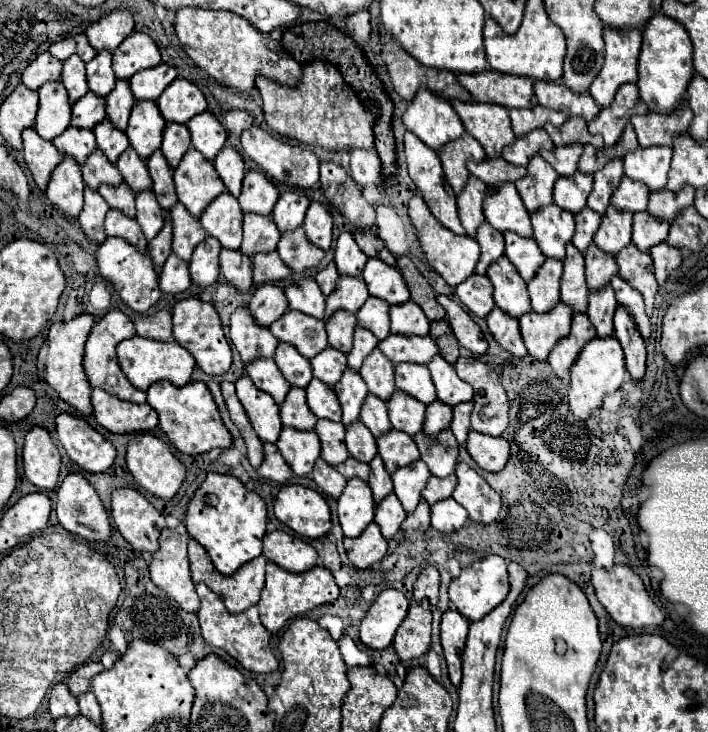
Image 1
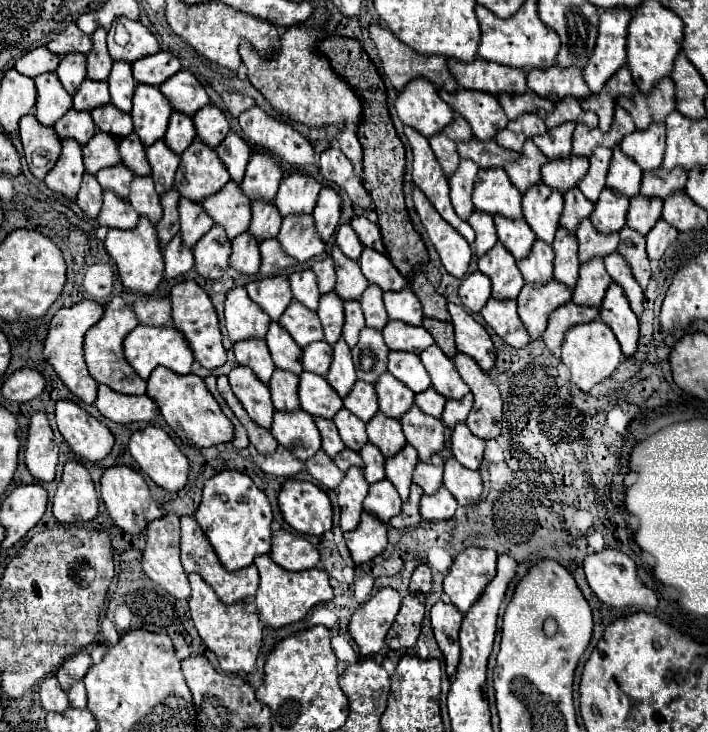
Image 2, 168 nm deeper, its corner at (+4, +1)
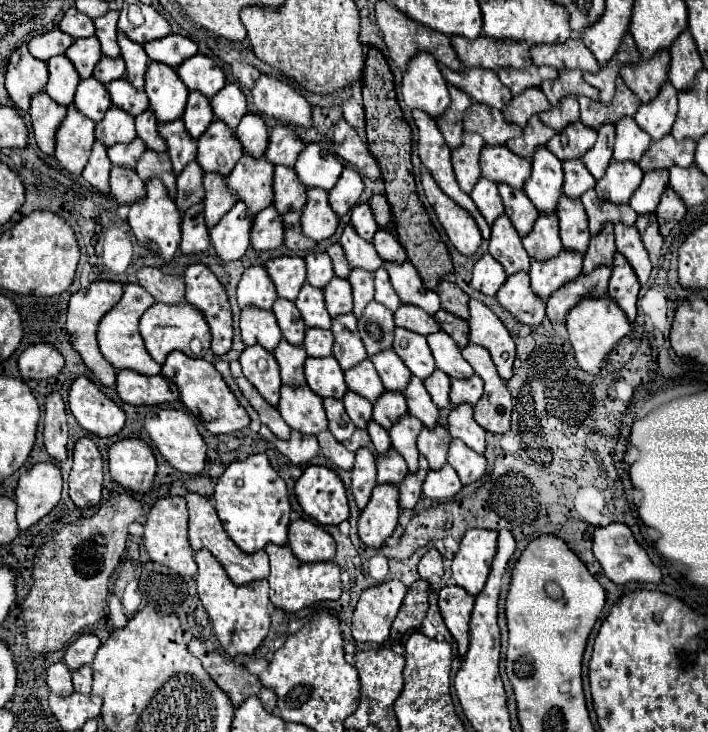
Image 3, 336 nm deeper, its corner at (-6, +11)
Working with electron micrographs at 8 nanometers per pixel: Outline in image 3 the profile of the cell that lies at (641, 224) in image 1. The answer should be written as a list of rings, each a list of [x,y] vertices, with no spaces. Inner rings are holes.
[[[668,172],[644,174],[644,180],[634,192],[630,206],[636,210],[636,214],[652,214],[658,208],[666,186],[668,186]]]

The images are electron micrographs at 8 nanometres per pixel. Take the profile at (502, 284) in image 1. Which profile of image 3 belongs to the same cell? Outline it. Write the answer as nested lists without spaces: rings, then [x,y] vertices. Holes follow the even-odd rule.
[[[500,216],[492,224],[492,238],[490,238],[490,254],[502,264],[504,272],[530,272],[530,258],[520,242],[518,232],[514,230],[508,216]]]

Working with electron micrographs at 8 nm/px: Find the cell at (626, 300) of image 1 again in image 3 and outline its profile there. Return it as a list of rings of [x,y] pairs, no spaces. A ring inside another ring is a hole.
[[[618,224],[618,228],[614,228],[616,234],[616,248],[618,252],[628,260],[628,264],[634,268],[638,282],[642,286],[646,286],[650,272],[652,272],[652,264],[648,260],[648,252],[638,236],[636,228],[622,228],[622,224]]]

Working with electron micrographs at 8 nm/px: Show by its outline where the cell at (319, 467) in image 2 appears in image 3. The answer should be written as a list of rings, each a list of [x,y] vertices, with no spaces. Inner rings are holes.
[[[326,430],[326,432],[320,432],[318,436],[318,444],[320,444],[320,450],[322,454],[338,468],[342,470],[352,470],[354,466],[354,454],[348,452],[338,440],[334,440],[334,436]]]

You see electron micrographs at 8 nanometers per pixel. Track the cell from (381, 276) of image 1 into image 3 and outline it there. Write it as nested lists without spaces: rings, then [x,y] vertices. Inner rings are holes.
[[[378,230],[374,240],[372,240],[378,256],[384,260],[384,262],[392,262],[392,264],[404,264],[406,262],[406,252],[404,248],[398,244],[396,236],[386,232],[386,230]]]

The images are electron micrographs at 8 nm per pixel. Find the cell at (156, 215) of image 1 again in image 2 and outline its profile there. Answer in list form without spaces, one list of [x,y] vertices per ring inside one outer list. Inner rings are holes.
[[[150,176],[144,178],[132,178],[132,190],[128,196],[134,210],[142,216],[148,216],[152,222],[158,222],[162,218],[162,206],[160,196],[154,190],[154,182]]]

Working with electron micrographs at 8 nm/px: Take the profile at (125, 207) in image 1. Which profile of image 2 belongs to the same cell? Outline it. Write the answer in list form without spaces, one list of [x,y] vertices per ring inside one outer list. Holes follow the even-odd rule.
[[[124,164],[108,168],[108,170],[100,170],[100,174],[96,174],[96,180],[100,182],[100,186],[104,190],[112,190],[122,198],[128,198],[130,194],[130,180],[132,180],[132,170],[128,170]]]

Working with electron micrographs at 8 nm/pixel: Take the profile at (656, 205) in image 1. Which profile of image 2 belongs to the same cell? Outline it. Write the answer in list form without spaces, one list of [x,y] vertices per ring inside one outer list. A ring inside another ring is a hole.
[[[650,170],[648,174],[642,174],[640,194],[666,198],[676,190],[684,190],[686,180],[688,176],[684,174],[684,170]]]

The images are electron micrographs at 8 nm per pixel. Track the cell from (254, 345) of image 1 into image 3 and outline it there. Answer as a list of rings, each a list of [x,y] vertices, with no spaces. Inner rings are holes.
[[[250,266],[240,282],[238,282],[238,306],[256,306],[256,308],[272,308],[276,302],[274,284],[264,266]]]

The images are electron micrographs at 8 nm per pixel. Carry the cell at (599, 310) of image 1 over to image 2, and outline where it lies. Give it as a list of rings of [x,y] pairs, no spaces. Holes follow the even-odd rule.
[[[592,258],[592,262],[580,264],[580,276],[578,276],[576,288],[572,292],[572,300],[576,304],[600,306],[610,282],[612,282],[612,278],[606,274],[604,260]]]

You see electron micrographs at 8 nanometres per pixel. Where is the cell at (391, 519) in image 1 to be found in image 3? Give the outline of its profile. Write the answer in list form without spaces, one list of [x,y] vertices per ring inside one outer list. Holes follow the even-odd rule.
[[[390,450],[386,456],[378,456],[376,466],[378,466],[378,484],[398,486],[408,476],[406,462],[394,450]]]

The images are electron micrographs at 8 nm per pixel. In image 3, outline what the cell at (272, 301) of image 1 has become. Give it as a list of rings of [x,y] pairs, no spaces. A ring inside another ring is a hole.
[[[282,256],[266,262],[268,276],[272,278],[280,298],[290,302],[296,300],[302,284],[306,282],[306,264],[298,256]]]

